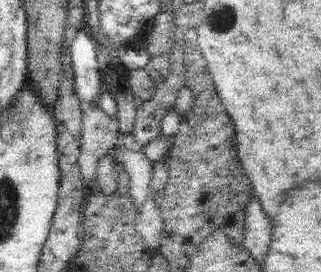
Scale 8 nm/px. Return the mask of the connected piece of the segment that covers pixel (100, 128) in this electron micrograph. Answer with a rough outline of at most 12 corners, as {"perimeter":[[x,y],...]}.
{"perimeter":[[96,102],[83,107],[77,162],[95,187],[98,160],[116,147],[117,114]]}

